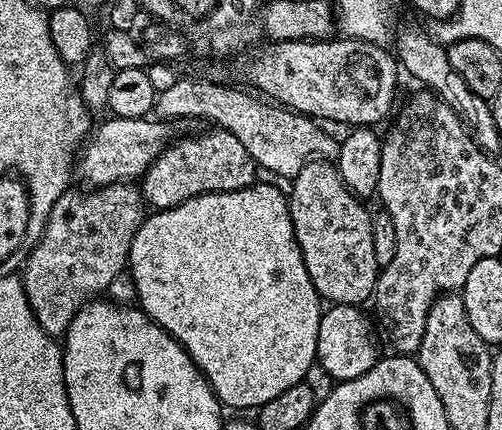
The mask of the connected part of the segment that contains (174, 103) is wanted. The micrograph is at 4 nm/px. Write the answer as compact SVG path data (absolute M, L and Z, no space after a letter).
M178 77L170 89L158 93L154 117L160 120L199 118L235 135L258 166L293 179L311 160L336 161L340 141L325 132L312 117L267 101L246 89L211 80Z

